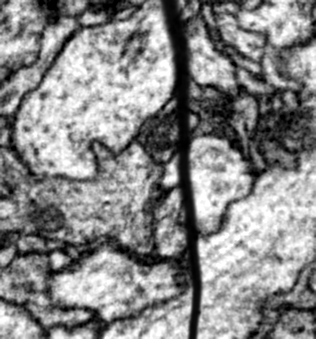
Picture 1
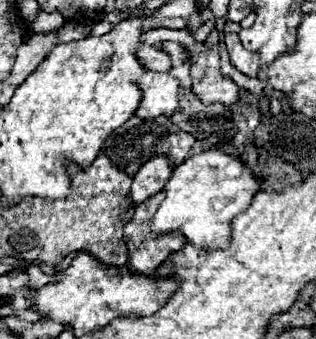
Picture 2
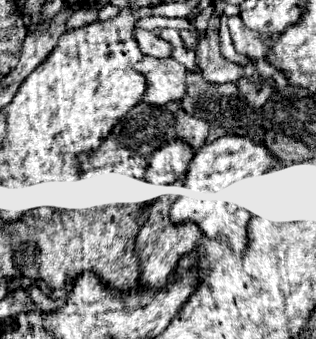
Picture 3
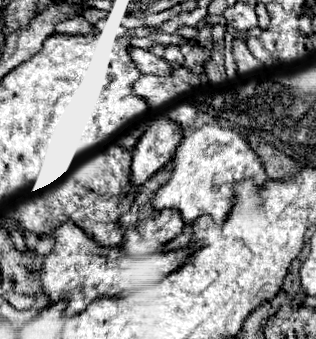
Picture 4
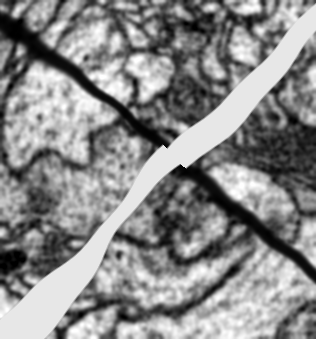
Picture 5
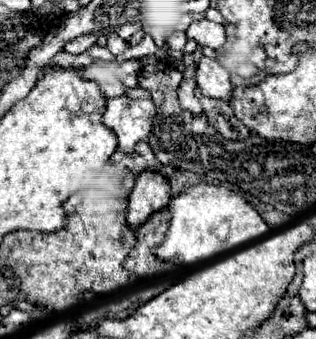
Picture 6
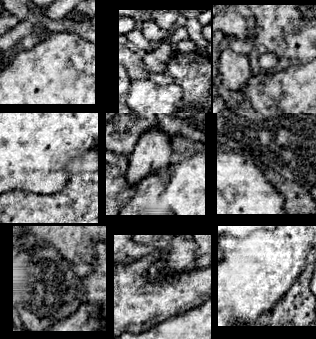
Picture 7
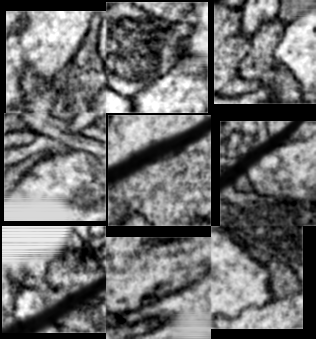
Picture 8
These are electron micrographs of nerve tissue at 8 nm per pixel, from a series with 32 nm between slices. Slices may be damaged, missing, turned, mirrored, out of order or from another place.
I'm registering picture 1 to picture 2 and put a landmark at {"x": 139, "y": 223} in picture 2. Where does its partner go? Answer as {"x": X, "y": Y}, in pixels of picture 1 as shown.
{"x": 171, "y": 208}

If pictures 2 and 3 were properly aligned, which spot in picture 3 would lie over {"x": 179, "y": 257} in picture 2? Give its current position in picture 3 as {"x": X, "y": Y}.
{"x": 193, "y": 252}

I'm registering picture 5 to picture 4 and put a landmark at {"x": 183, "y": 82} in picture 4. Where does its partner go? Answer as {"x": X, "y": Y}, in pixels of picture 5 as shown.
{"x": 170, "y": 60}

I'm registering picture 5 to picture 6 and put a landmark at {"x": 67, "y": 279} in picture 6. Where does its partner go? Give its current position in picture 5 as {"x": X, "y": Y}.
{"x": 90, "y": 214}

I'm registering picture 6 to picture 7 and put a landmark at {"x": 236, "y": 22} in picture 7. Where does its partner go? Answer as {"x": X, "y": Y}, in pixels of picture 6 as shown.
{"x": 210, "y": 30}

